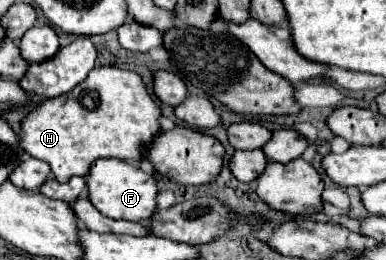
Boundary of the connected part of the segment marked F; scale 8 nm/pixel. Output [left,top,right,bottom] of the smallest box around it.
[88,159,158,223]

